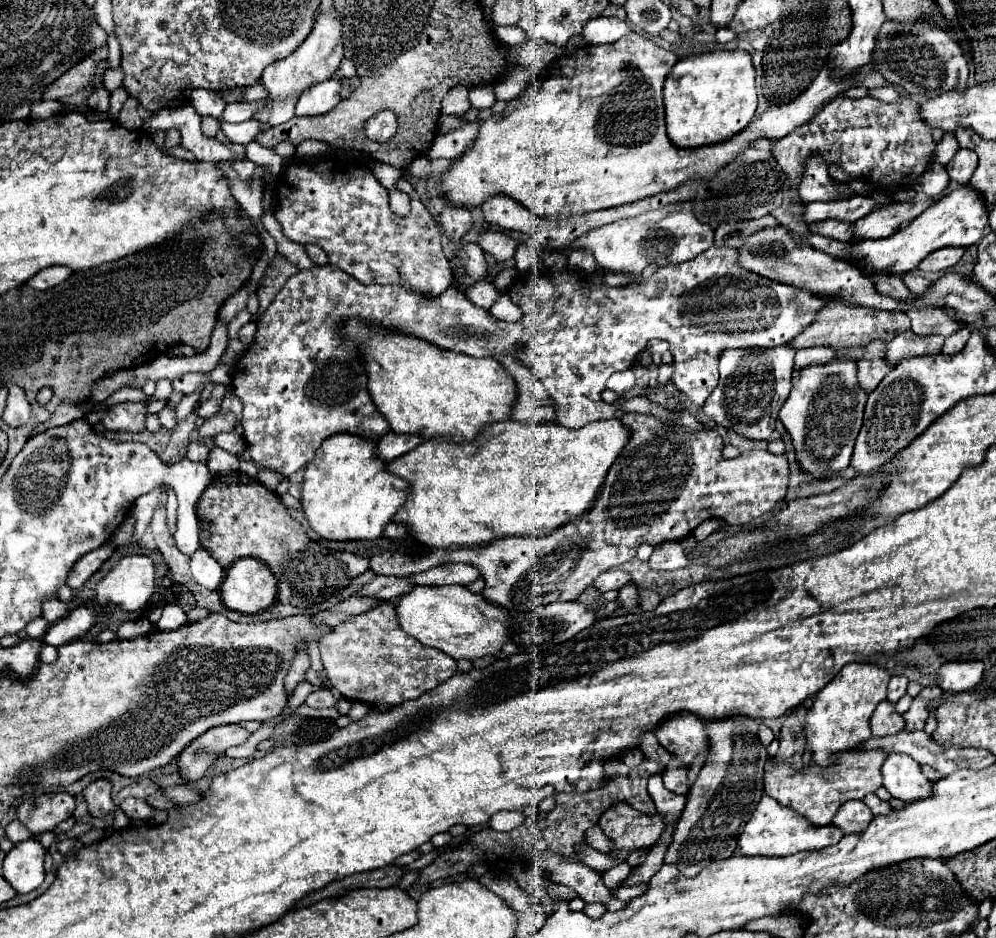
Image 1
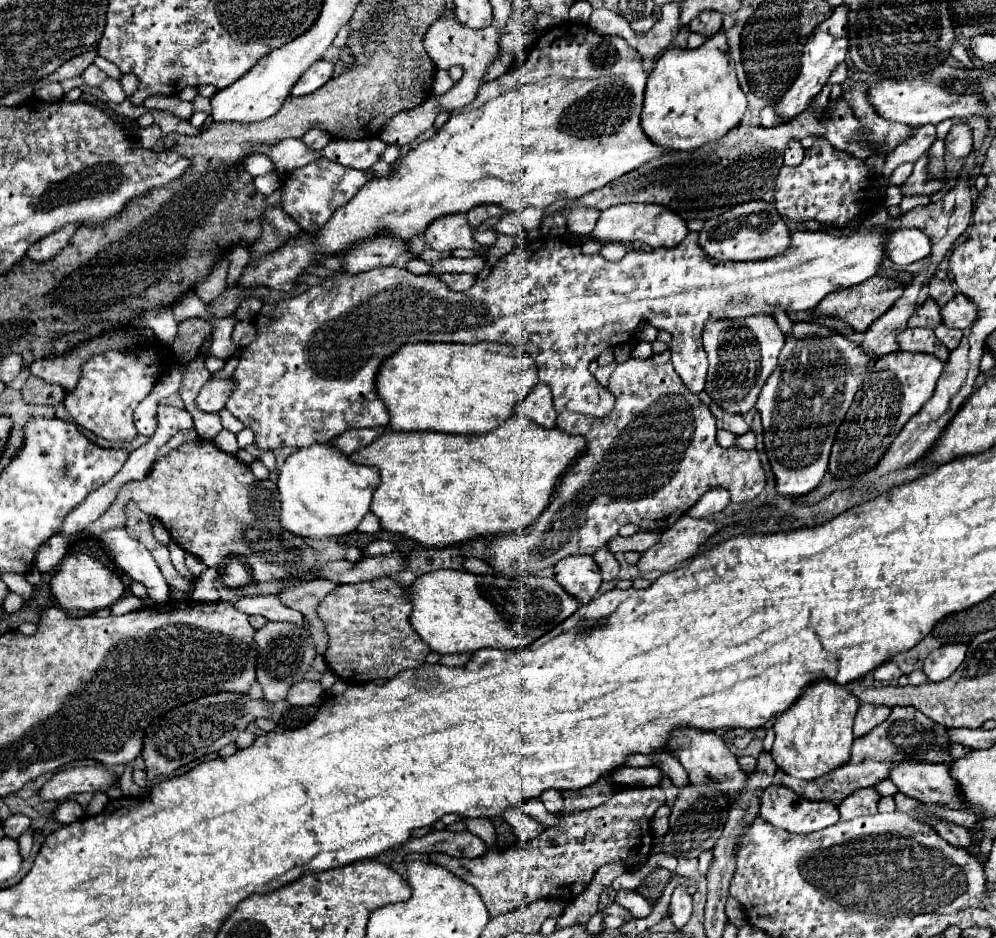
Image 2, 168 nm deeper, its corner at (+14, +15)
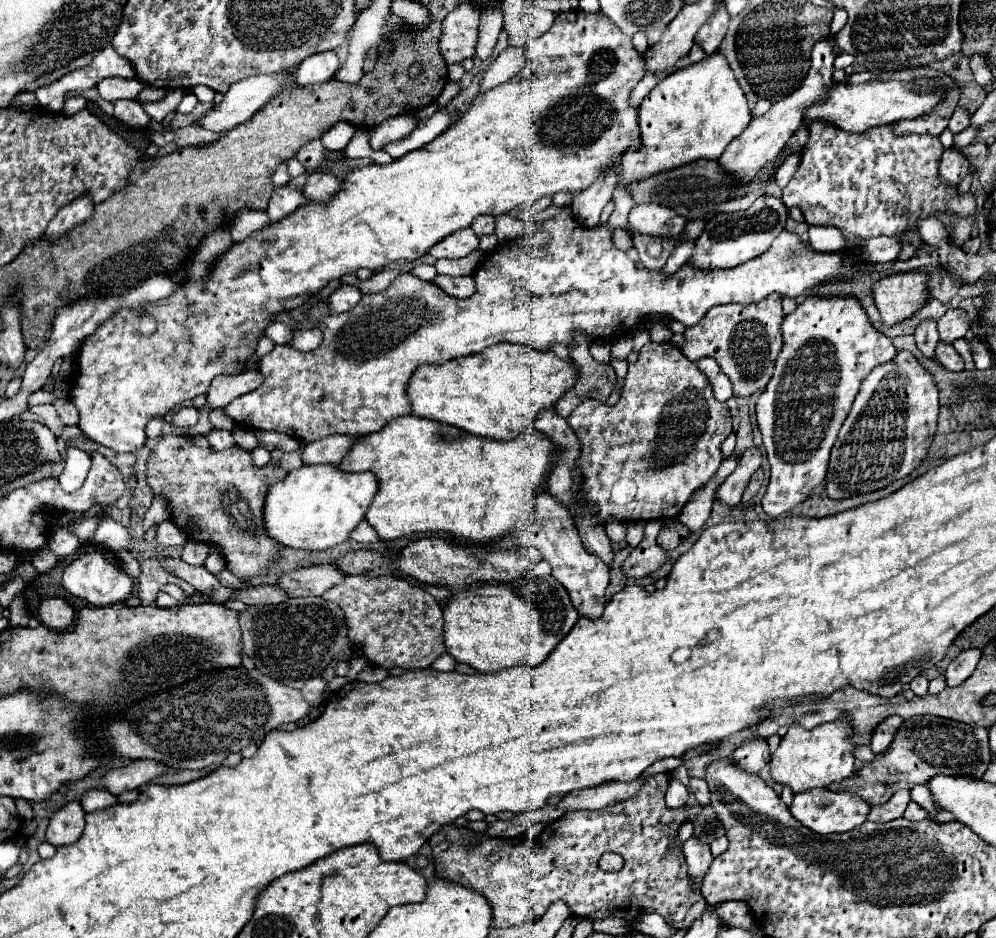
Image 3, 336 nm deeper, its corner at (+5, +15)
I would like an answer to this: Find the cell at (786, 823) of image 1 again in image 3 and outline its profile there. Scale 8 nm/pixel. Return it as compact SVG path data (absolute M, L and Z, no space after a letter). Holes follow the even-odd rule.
M811 788L807 792L795 794L793 804L791 804L791 814L809 830L817 834L843 834L849 832L857 826L861 826L867 820L869 814L869 804L861 800L861 796L851 794L851 792L833 792L829 788Z

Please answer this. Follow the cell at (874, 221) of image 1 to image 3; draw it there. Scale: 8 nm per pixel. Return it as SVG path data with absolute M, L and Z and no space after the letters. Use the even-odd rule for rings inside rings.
M949 148L943 152L943 158L941 158L941 166L939 166L939 176L943 182L947 184L959 184L967 172L969 172L969 162L967 158L955 150L955 148Z

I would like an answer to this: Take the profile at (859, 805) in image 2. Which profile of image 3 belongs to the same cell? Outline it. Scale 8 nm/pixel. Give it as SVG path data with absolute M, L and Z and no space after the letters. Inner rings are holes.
M901 790L889 802L879 804L879 806L873 806L867 820L871 820L871 822L889 822L889 820L901 818L909 802L911 802L909 790Z

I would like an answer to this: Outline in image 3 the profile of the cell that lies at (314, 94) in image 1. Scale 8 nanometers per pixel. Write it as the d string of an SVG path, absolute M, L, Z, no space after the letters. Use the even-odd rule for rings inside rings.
M329 50L305 58L293 72L293 78L299 86L315 86L329 82L337 70L339 70L339 58L333 50Z

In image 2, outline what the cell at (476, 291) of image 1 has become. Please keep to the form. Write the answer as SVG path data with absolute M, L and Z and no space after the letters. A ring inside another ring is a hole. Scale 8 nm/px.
M444 272L444 274L440 274L440 280L444 280L450 290L466 292L476 282L476 276L472 276L472 274L458 274L458 272Z

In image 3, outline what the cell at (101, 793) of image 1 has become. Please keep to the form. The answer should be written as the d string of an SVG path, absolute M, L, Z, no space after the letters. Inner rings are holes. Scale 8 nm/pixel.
M69 802L61 810L57 810L49 820L51 824L47 828L47 842L57 848L77 842L79 836L83 834L83 824L85 824L83 816L85 812L81 810L79 802Z

